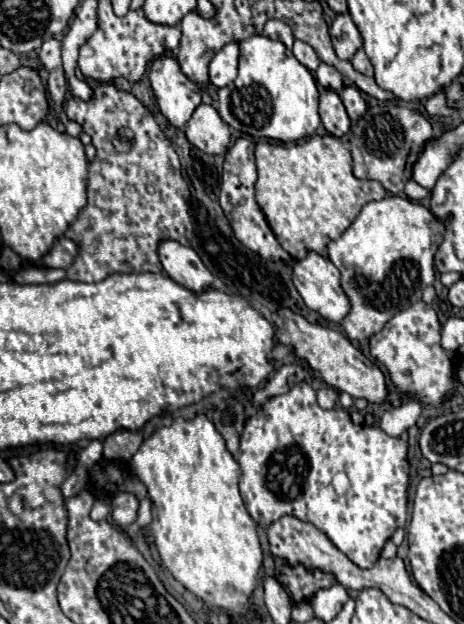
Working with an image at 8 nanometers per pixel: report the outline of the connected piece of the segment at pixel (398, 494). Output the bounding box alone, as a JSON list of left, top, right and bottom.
[238,383,408,569]

